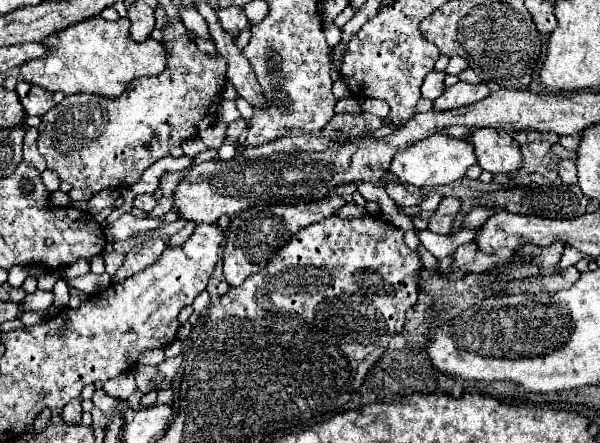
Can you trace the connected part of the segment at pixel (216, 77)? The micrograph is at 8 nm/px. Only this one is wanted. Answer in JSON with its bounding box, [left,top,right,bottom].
[37,21,227,193]

